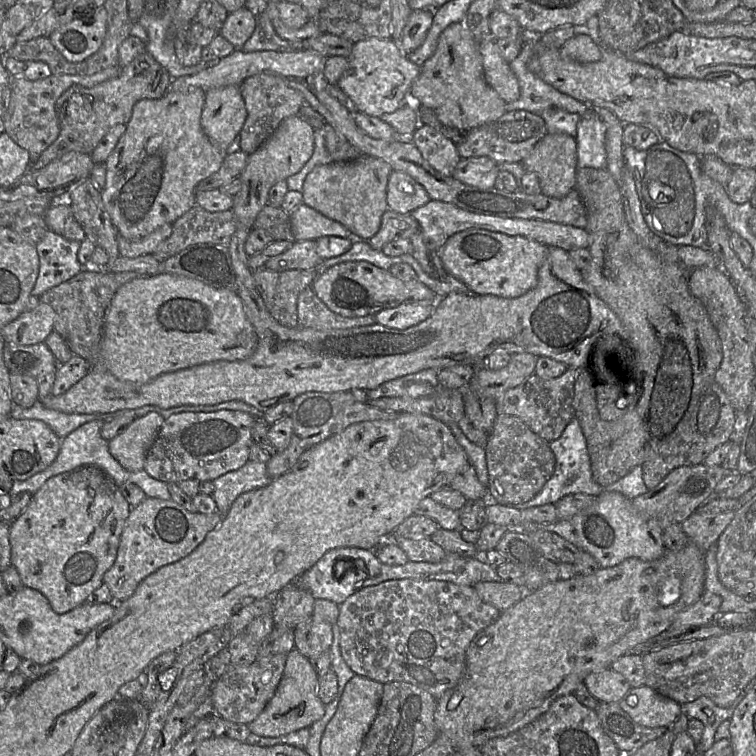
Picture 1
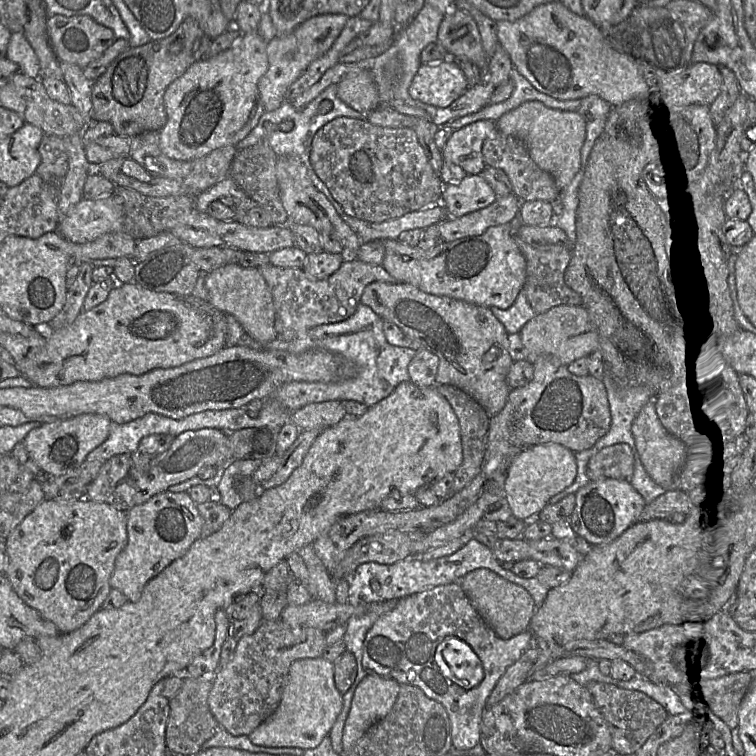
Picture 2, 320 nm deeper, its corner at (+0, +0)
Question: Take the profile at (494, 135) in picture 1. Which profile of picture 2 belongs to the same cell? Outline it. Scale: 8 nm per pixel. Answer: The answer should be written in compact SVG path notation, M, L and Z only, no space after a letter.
M479 120L454 130L442 151L444 160L461 167L468 175L480 175L486 167L483 144L497 132L496 122L491 120Z

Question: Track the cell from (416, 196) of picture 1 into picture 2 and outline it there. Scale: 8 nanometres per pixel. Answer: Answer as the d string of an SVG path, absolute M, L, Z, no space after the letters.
M468 175L460 182L443 187L441 204L449 217L461 217L483 209L498 196L482 175Z

